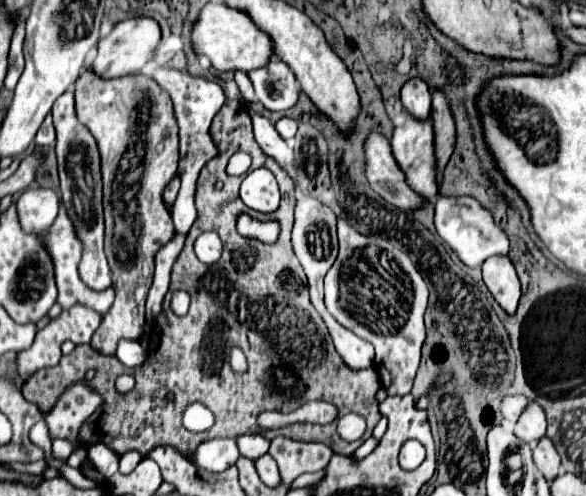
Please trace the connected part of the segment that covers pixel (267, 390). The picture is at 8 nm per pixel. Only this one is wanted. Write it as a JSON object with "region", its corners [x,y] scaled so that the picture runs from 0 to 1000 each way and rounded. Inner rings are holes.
{"region":[[[384,204],[360,248],[360,276],[374,300],[374,313],[360,321],[340,353],[333,389],[340,433],[316,482],[309,514],[295,534],[292,583],[282,599],[278,631],[258,663],[254,720],[247,736],[220,744],[200,720],[172,716],[155,696],[131,696],[128,708],[108,716],[94,740],[56,752],[39,772],[39,800],[56,808],[70,833],[84,833],[118,776],[142,768],[152,744],[166,744],[166,756],[152,768],[152,780],[176,800],[176,841],[169,841],[166,853],[169,881],[155,877],[148,889],[135,885],[131,893],[138,901],[152,901],[159,893],[179,889],[179,897],[203,921],[217,909],[237,909],[241,921],[247,921],[271,897],[288,897],[309,917],[323,921],[329,901],[346,893],[346,885],[401,881],[401,857],[439,857],[445,829],[493,833],[531,804],[555,804],[572,813],[582,837],[609,833],[626,845],[626,869],[619,885],[602,893],[585,889],[575,873],[575,849],[561,857],[500,853],[469,869],[452,869],[452,881],[466,885],[473,877],[490,877],[497,885],[548,889],[578,917],[599,917],[623,885],[633,881],[633,869],[650,845],[643,813],[650,768],[643,764],[643,744],[630,740],[602,748],[599,740],[589,740],[589,732],[582,732],[582,716],[575,716],[568,700],[568,683],[561,683],[561,667],[548,635],[531,615],[524,554],[497,494],[503,425],[500,361],[473,333],[469,321],[459,321],[449,313],[445,296],[439,296],[439,284],[432,280],[428,232],[411,204]],[[404,304],[428,313],[428,341],[452,333],[469,349],[473,365],[480,369],[483,397],[469,429],[445,433],[428,425],[408,401],[408,373],[415,357],[394,357],[384,349],[391,317]],[[408,429],[422,429],[442,446],[476,446],[476,482],[466,494],[452,494],[439,482],[411,478],[401,458]],[[350,466],[370,466],[381,486],[381,518],[367,534],[343,530],[329,506],[336,470]],[[305,583],[316,583],[326,595],[326,619],[316,639],[299,635],[288,619],[295,587]],[[394,700],[408,700],[418,712],[418,752],[394,748],[387,724],[387,708]],[[210,752],[224,752],[234,768],[220,796],[203,796],[196,788],[196,764]],[[462,772],[473,772],[473,780],[462,780]],[[323,813],[346,813],[367,837],[367,857],[336,881],[329,877],[326,889],[305,889],[305,833]]]}

